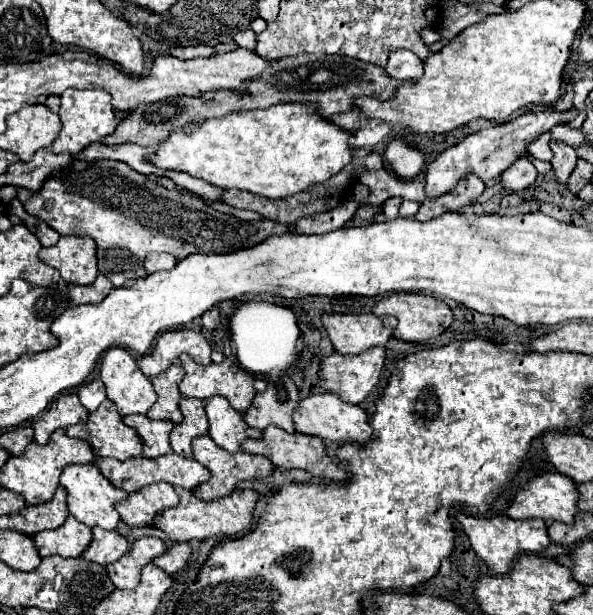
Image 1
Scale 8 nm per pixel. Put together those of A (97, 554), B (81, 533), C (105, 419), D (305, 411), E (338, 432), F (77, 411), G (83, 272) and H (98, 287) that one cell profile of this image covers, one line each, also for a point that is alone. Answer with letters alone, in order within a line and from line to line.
A
B
C
D E
F
G
H

